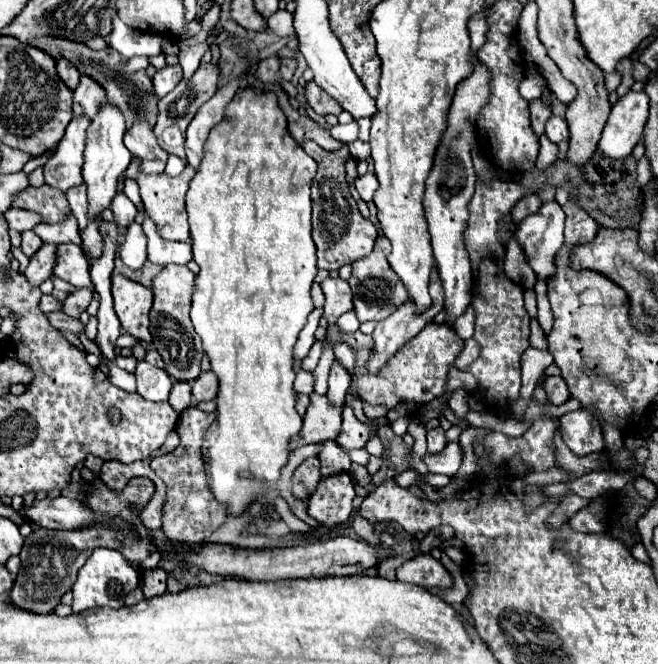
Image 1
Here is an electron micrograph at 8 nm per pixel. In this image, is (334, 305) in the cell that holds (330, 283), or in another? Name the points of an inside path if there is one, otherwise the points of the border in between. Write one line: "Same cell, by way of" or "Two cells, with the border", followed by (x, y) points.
Same cell, by way of (332, 295)

